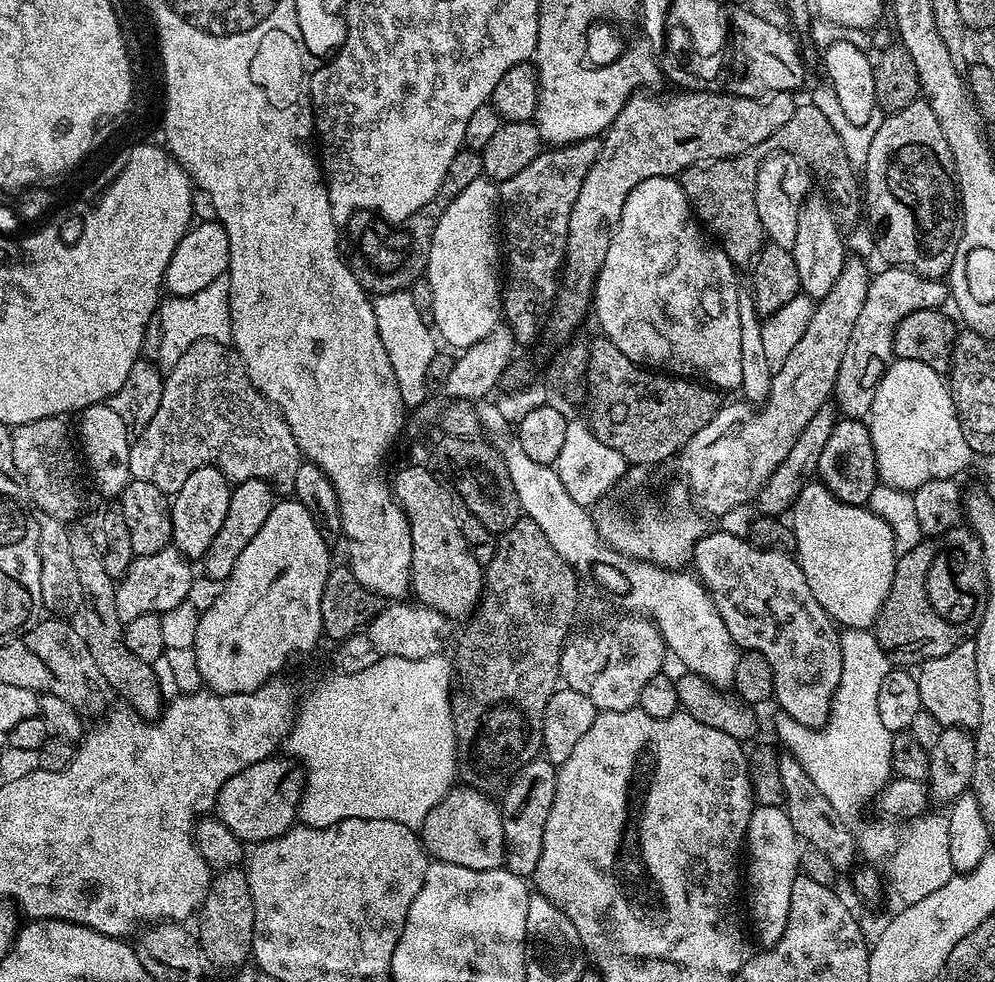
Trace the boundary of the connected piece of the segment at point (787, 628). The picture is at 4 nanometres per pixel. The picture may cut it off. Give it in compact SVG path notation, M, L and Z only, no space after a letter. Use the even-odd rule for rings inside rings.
M712 532L701 536L700 541L694 546L692 551L691 567L698 577L704 589L709 592L714 600L714 606L726 624L726 630L730 632L730 638L736 643L737 649L745 652L760 652L762 658L770 664L772 678L774 680L774 690L772 691L775 703L780 703L779 711L783 715L794 718L798 723L804 724L807 728L822 728L828 720L828 715L832 709L832 695L838 690L838 682L842 676L842 646L840 645L841 629L835 620L818 606L818 598L810 590L810 585L806 583L806 574L802 574L800 564L797 562L795 555L786 552L775 552L773 548L759 548L749 542L743 535L735 536L732 532Z

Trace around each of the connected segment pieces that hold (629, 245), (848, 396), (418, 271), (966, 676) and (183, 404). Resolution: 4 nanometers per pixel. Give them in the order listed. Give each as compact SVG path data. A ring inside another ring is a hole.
M651 176L638 182L638 186L630 190L611 233L606 262L594 289L594 314L596 312L596 320L604 331L601 333L635 364L653 370L665 368L669 373L703 382L717 390L738 387L744 380L744 336L740 333L737 269L723 248L702 231L679 179Z
M884 266L880 273L868 281L866 302L854 322L850 342L846 342L846 354L842 354L842 366L838 366L838 378L834 403L848 418L867 417L874 401L875 391L894 361L894 330L906 314L927 308L939 309L940 304L948 304L950 293L943 279L923 276L909 268Z
M461 150L450 162L450 170L446 170L446 178L438 190L438 194L422 210L418 210L410 218L399 222L381 220L379 216L358 210L348 220L346 231L352 239L352 256L350 267L358 282L369 294L381 292L403 292L411 289L415 280L421 279L428 271L430 258L430 242L434 238L434 226L438 218L470 186L470 182L481 179L485 175L481 153Z
M971 639L963 640L950 654L930 658L919 665L915 673L921 709L943 724L945 728L975 729L978 722L978 661L974 658Z
M203 340L194 346L190 346L190 350L186 350L186 354L182 354L182 358L178 358L178 362L174 362L174 366L167 369L164 376L162 402L158 402L158 411L155 412L154 418L150 418L147 426L131 441L129 450L129 474L131 479L151 482L153 486L158 486L158 490L162 490L165 494L175 494L178 490L182 490L182 482L186 482L186 478L190 478L190 474L194 474L194 470L209 466L217 468L233 485L241 484L247 480L266 480L272 485L273 489L280 491L281 488L284 491L281 493L288 494L292 492L294 478L298 474L298 466L301 462L302 453L300 447L294 442L294 434L290 434L290 426L286 422L286 418L257 390L254 382L250 382L246 366L242 362L240 355L237 354L235 347L219 344L213 340Z

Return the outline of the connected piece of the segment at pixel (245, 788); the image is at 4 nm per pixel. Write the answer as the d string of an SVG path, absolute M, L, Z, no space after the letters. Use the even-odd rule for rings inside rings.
M280 759L254 762L254 766L234 774L234 778L230 778L230 782L218 790L214 809L216 819L249 845L255 846L264 840L278 838L297 823L300 797L304 795L304 769L295 759Z

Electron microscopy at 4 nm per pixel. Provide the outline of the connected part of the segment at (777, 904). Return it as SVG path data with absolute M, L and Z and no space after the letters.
M761 804L753 807L746 837L746 884L748 880L748 908L752 911L752 924L764 948L773 948L782 930L786 930L790 890L794 890L794 882L801 875L801 843L784 807Z

